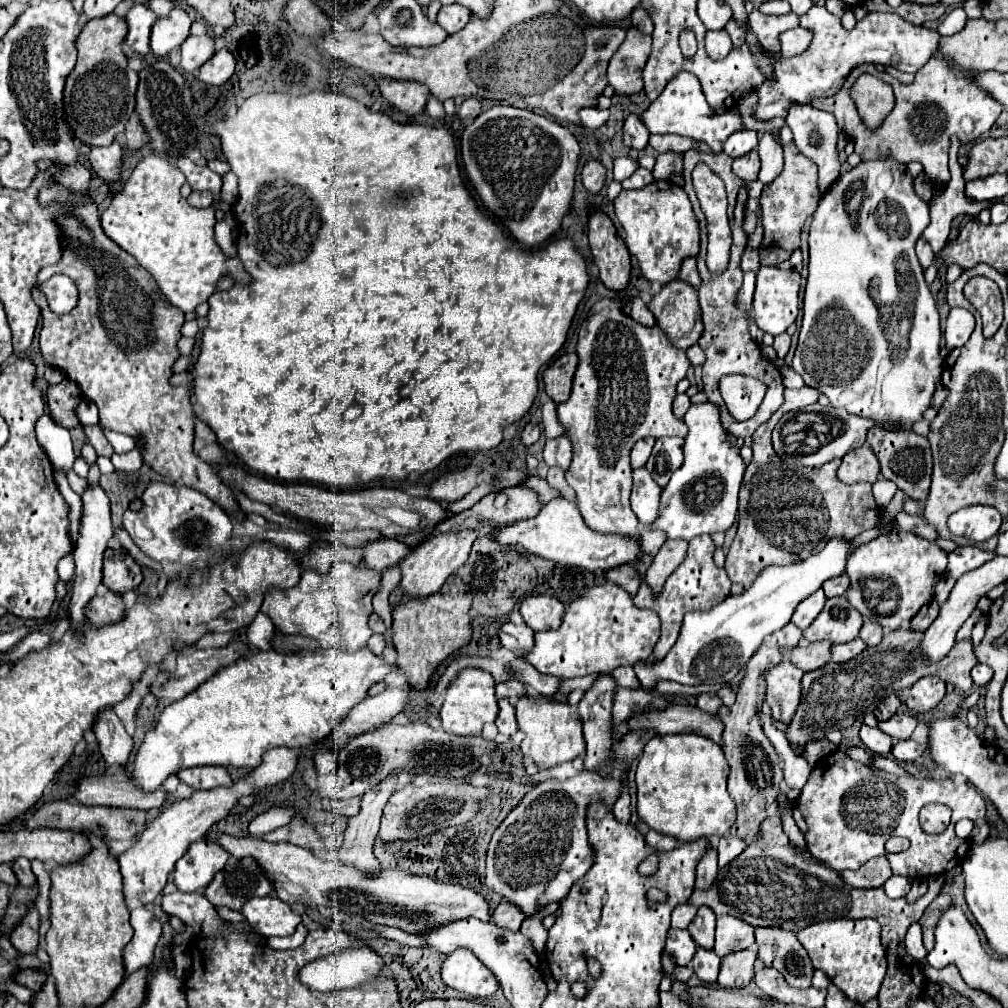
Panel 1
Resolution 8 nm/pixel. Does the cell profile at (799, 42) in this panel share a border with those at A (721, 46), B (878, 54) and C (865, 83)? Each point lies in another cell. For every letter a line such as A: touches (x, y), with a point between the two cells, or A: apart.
A: apart
B: touches (805, 48)
C: apart

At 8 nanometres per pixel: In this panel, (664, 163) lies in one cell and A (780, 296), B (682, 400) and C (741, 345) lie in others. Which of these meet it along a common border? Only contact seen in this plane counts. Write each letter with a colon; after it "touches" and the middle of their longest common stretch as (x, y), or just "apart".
A: apart
B: apart
C: touches (683, 164)

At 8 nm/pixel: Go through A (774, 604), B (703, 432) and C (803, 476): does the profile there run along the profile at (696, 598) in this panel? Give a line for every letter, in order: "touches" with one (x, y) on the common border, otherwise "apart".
A: touches (682, 625)
B: touches (700, 534)
C: touches (727, 575)

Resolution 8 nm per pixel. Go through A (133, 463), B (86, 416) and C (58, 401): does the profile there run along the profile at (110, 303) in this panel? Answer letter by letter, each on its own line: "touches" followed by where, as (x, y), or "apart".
A: touches (140, 455)
B: touches (95, 405)
C: touches (76, 384)

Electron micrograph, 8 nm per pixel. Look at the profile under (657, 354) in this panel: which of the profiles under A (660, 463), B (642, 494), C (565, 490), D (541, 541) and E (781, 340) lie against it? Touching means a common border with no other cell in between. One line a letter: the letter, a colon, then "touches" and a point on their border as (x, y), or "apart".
A: touches (670, 435)
B: touches (629, 500)
C: touches (570, 486)
D: touches (599, 532)
E: apart

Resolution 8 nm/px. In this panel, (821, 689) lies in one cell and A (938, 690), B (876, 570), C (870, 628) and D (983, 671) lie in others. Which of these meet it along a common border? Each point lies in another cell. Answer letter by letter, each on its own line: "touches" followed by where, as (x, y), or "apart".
A: touches (930, 675)
B: touches (899, 625)
C: touches (878, 643)
D: touches (970, 673)

